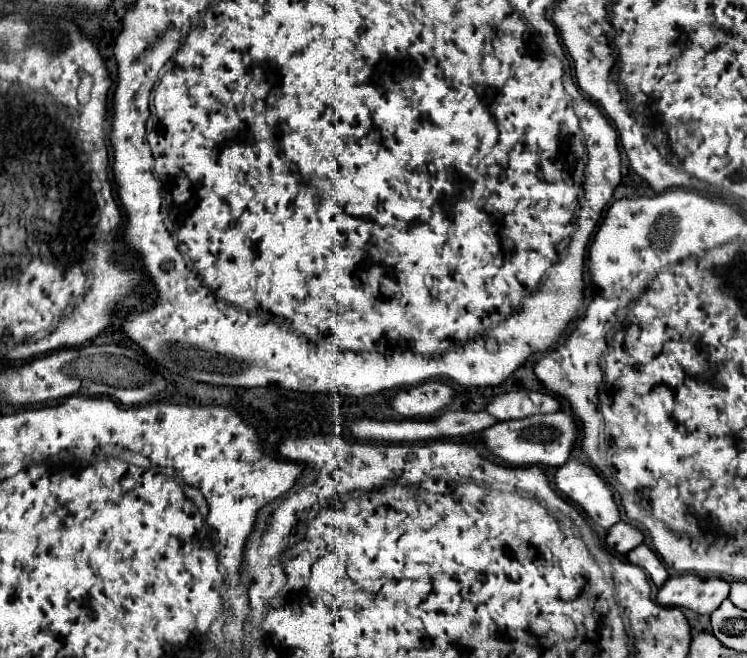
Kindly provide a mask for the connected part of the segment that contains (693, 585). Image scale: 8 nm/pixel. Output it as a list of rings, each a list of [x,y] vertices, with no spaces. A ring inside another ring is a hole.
[[[683,573],[681,577],[669,577],[661,585],[657,591],[657,603],[663,607],[681,607],[709,615],[727,599],[727,591],[729,583],[723,579],[703,579],[699,575]]]

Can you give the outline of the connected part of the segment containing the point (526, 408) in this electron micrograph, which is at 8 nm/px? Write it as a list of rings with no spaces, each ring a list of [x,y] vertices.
[[[539,391],[501,393],[485,405],[485,411],[499,421],[523,419],[523,417],[531,417],[539,413],[555,413],[559,409],[561,405],[553,395],[539,393]]]

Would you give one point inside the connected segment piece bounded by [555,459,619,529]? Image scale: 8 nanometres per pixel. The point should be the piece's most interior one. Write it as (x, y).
(582, 485)

